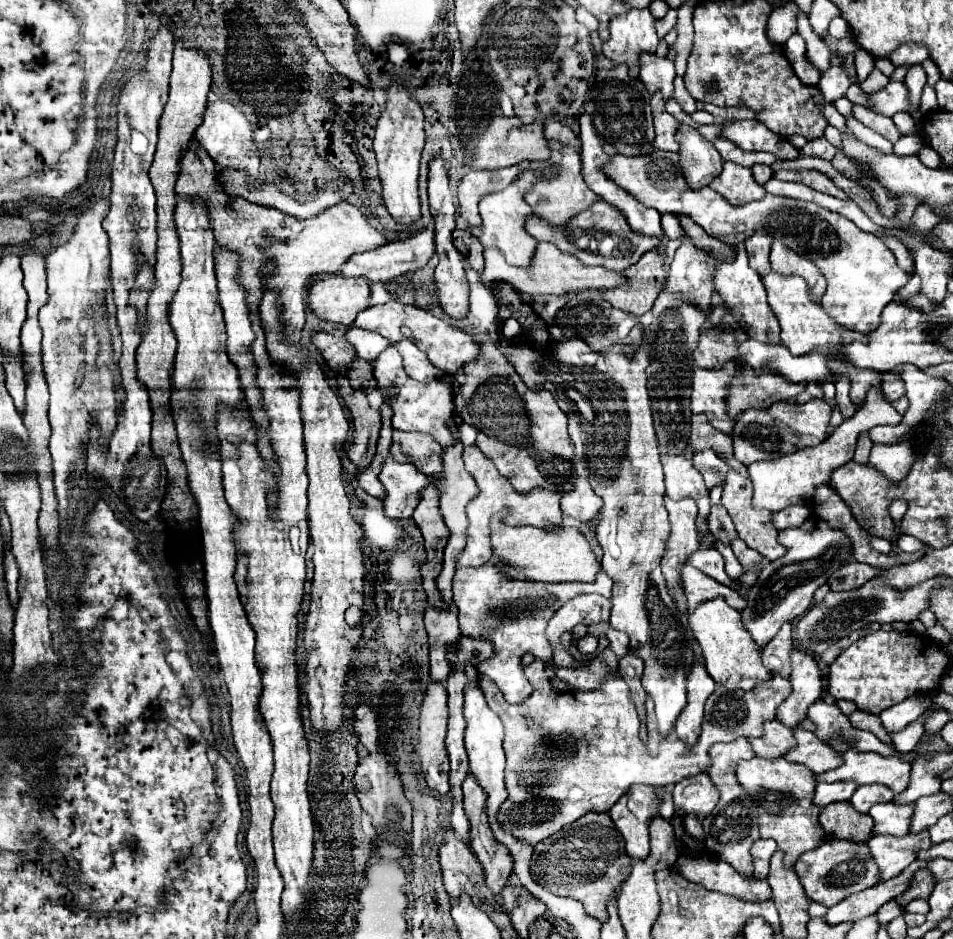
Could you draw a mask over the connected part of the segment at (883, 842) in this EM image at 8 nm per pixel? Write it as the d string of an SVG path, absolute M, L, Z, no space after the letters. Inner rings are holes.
M920 832L920 836L902 836L902 838L890 838L890 836L876 836L868 842L870 854L880 870L878 882L886 882L894 876L898 876L904 868L908 868L916 860L916 852L924 846L930 848L930 836L926 832Z

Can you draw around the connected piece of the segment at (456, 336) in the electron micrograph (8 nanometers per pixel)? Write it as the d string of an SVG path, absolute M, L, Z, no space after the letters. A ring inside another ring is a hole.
M390 300L386 304L362 310L358 314L358 318L354 320L354 324L350 324L350 326L336 324L336 330L340 334L348 332L350 328L362 328L362 330L378 332L386 340L390 340L390 344L396 344L400 340L412 340L422 352L426 352L428 360L446 374L454 374L456 370L460 370L462 364L472 362L478 354L478 346L474 344L470 334L466 334L460 328L454 328L448 322L432 316L428 310L422 310L422 308L416 308L416 306L410 306L410 304L402 304L402 302L396 302L396 300Z

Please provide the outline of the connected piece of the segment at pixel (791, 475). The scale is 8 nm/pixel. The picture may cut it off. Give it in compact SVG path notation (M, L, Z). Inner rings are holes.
M870 388L866 394L866 400L862 404L862 408L848 420L844 420L844 424L840 424L830 438L826 438L824 442L820 442L818 446L810 446L810 448L802 448L798 452L792 454L784 454L780 458L774 460L762 460L762 462L754 462L748 466L748 476L752 478L754 484L754 498L752 498L752 506L754 508L766 508L772 512L784 510L788 506L794 504L810 504L812 502L812 494L814 488L822 482L830 480L830 472L846 462L852 460L854 456L854 444L858 438L858 432L862 434L862 430L870 430L874 426L896 426L902 422L902 414L896 412L892 408L890 402L884 400L880 388Z

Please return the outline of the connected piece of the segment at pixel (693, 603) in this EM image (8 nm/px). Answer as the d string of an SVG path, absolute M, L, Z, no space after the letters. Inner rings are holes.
M690 564L684 566L682 590L684 590L686 600L688 600L688 612L694 610L702 600L710 600L710 598L714 598L714 596L722 596L728 604L736 606L738 610L742 610L742 608L746 606L746 598L738 596L732 588L716 582L714 578L702 574L700 570L692 568Z

